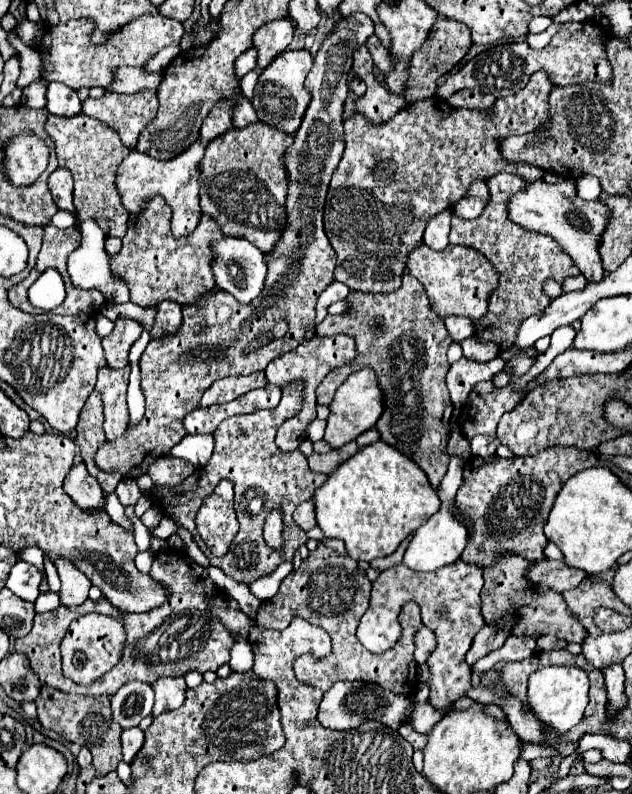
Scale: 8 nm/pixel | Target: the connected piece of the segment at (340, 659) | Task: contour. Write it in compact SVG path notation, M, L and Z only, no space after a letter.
M318 544L314 552L300 564L298 570L290 572L274 598L266 600L258 608L256 626L260 628L276 628L282 630L290 624L292 616L300 616L304 620L314 620L316 626L324 628L332 636L332 654L318 660L314 656L302 656L294 664L294 674L300 682L310 684L320 690L328 690L338 680L364 680L380 684L382 688L392 690L398 696L412 696L418 690L416 662L414 662L414 632L422 628L420 608L414 602L408 602L400 612L402 638L398 644L382 654L368 652L360 640L356 638L356 626L360 622L360 612L368 610L372 582L366 572L358 566L350 556L340 556L334 550Z

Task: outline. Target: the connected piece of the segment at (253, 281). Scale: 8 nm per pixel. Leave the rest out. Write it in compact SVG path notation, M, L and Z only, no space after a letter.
M224 236L222 240L214 240L214 244L210 244L210 250L214 252L212 272L218 288L230 292L238 302L250 304L264 286L264 278L266 278L264 254L258 248L254 248L254 244L250 244L248 240L234 236Z

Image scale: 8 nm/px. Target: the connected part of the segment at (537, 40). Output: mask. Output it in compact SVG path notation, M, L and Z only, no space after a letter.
M554 22L554 24L552 24L546 32L542 32L542 34L528 34L528 36L526 36L526 42L532 44L534 48L544 48L544 46L552 40L552 36L554 36L562 26L564 26L562 22Z

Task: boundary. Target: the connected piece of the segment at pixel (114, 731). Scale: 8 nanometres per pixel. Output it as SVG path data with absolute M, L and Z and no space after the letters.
M42 686L38 700L38 720L44 728L54 730L62 738L70 742L78 742L92 752L92 766L96 768L98 776L116 770L116 764L122 760L120 750L120 732L122 728L112 720L110 712L110 696L82 696L82 694L64 694L50 686Z

